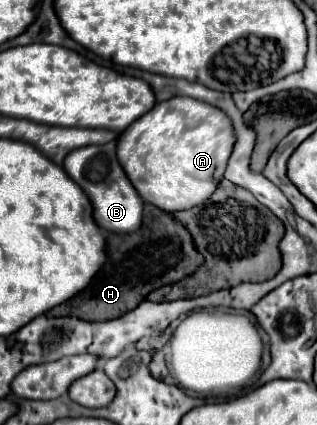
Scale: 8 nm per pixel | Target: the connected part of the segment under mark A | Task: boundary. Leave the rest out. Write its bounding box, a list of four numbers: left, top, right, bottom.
[116,97,232,211]

